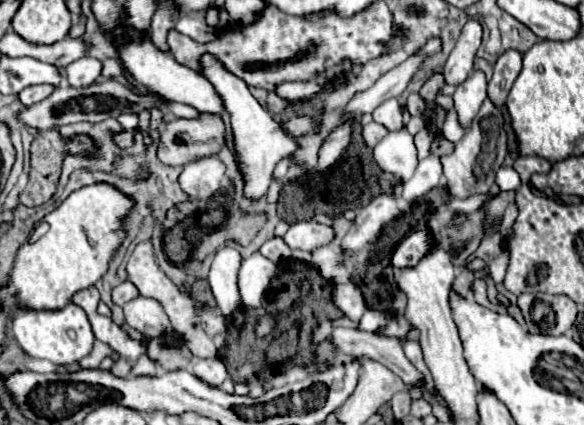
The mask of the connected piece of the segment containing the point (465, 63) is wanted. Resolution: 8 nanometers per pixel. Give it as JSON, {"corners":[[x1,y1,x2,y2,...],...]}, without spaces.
{"corners":[[469,19,465,23,465,27,461,29,461,35,455,43,455,49,451,51,451,55,443,67,443,75,445,75,447,83,459,85,469,77,477,49,481,45,481,37,483,37,481,23,477,19]]}

